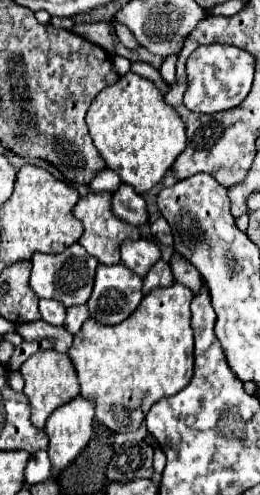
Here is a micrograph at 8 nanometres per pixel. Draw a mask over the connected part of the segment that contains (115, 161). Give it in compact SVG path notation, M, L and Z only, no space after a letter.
M131 71L93 99L87 111L87 127L107 167L115 171L123 183L133 185L137 193L145 193L157 185L185 149L185 123L179 113L165 103L153 81Z

